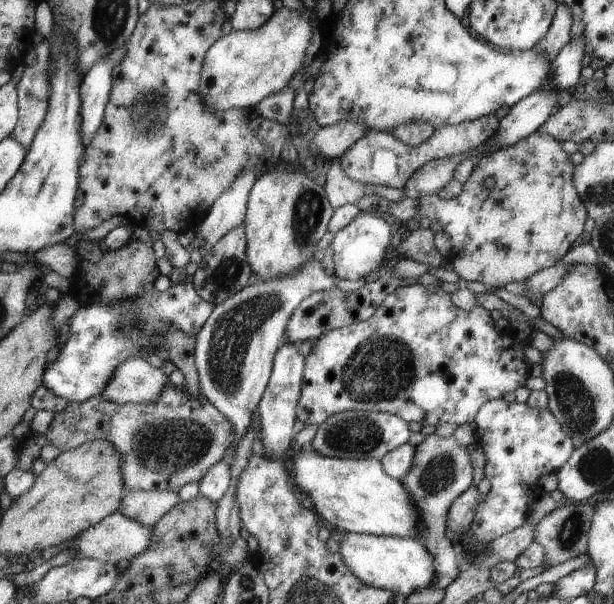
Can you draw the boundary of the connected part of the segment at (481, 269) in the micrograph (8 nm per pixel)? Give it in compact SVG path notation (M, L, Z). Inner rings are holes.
M535 131L509 148L480 156L469 180L463 183L463 192L459 196L442 199L437 194L420 198L418 213L426 221L437 220L441 223L442 231L451 238L451 266L459 278L477 280L499 289L511 282L526 281L535 273L559 262L570 251L573 242L584 233L588 212L575 190L575 165L569 156L558 139ZM489 176L495 180L492 189L483 186L483 180Z

